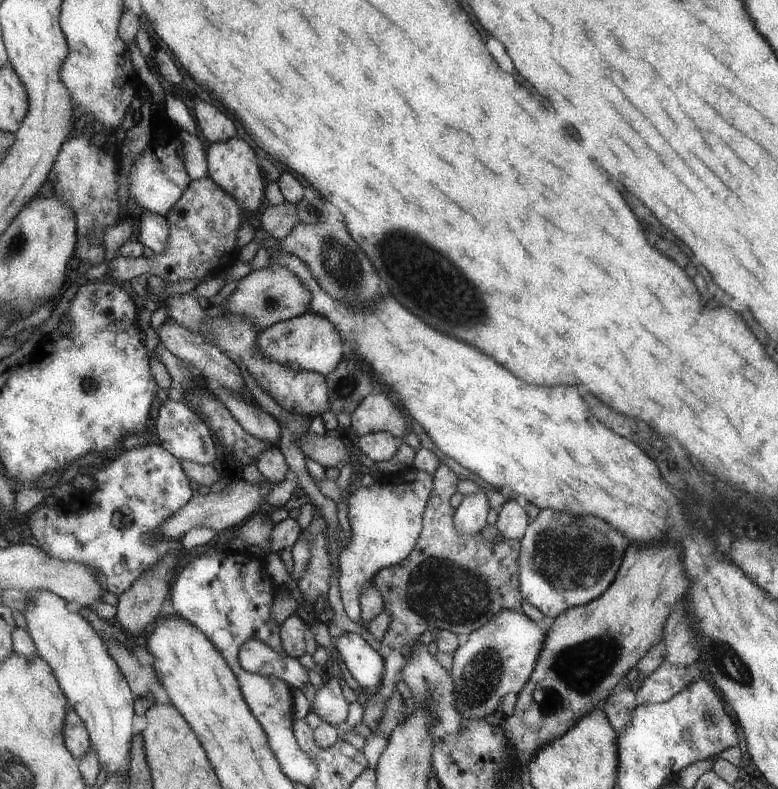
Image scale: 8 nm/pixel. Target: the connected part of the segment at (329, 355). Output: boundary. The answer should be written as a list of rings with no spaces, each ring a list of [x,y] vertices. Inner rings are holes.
[[[306,311],[303,315],[273,324],[259,332],[258,346],[278,364],[292,369],[316,371],[320,374],[332,372],[340,362],[346,348],[339,330],[320,314]]]

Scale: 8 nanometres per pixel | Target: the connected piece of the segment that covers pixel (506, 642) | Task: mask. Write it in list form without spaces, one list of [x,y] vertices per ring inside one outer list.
[[[500,612],[494,620],[479,631],[463,639],[452,660],[456,703],[460,716],[468,720],[486,719],[498,709],[504,694],[519,694],[531,680],[539,657],[542,655],[546,633],[521,612]]]

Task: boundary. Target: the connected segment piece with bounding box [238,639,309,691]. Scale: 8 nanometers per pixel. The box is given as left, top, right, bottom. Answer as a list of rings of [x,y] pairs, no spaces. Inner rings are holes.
[[[250,639],[239,650],[238,660],[241,668],[246,672],[262,676],[278,676],[293,688],[302,691],[309,681],[308,670],[285,654],[276,652],[263,641]]]

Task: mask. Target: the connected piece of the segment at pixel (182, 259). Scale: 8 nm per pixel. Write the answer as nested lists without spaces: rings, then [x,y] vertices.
[[[211,177],[192,180],[183,197],[165,216],[170,234],[166,238],[166,248],[152,257],[135,258],[117,256],[109,266],[109,273],[121,282],[131,282],[133,278],[146,274],[155,275],[166,283],[194,280],[224,268],[224,264],[234,262],[236,250],[236,230],[240,226],[240,204],[226,193]]]

